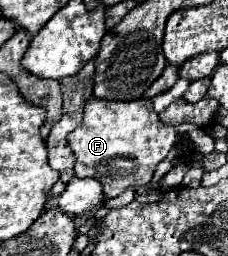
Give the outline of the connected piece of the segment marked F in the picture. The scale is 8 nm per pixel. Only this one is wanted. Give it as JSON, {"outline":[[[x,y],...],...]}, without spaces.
{"outline":[[[91,98],[91,102],[85,104],[83,122],[67,136],[67,144],[77,156],[75,176],[99,180],[103,184],[103,196],[115,198],[125,192],[125,188],[149,184],[157,164],[163,162],[177,144],[177,132],[173,126],[159,120],[149,98],[131,102]]]}

